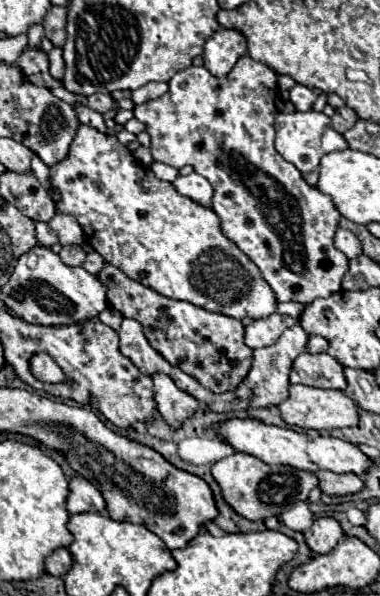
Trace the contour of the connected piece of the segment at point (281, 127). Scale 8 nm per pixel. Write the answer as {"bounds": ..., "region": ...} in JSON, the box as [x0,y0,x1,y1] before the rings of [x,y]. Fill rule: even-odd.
{"bounds":[275,112,347,186],"region":[[[279,112],[275,116],[275,130],[277,130],[277,136],[275,136],[275,150],[291,164],[297,166],[297,170],[303,174],[303,178],[315,186],[317,182],[317,176],[319,176],[319,160],[333,152],[333,150],[343,150],[347,148],[347,142],[345,138],[335,132],[329,124],[329,118],[323,114],[323,112]]]}

